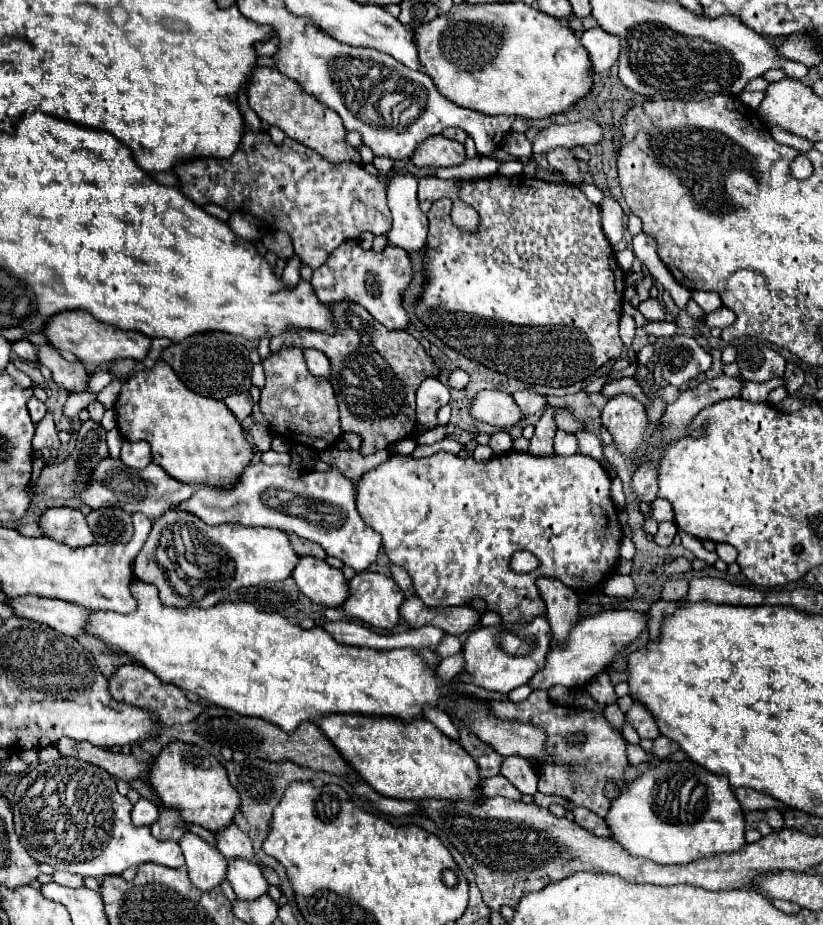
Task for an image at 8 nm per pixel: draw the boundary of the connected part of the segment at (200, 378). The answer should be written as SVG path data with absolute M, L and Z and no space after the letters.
M224 331L196 333L180 343L172 343L162 351L162 359L168 361L168 365L176 371L188 389L204 397L222 401L228 393L242 393L252 387L250 353L236 335L228 335Z

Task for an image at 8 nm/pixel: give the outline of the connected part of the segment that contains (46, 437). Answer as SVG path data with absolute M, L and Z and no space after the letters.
M44 417L40 423L36 423L36 433L34 433L34 439L32 439L32 447L36 451L40 451L44 447L54 447L54 449L60 447L60 439L56 435L56 427L54 427L54 421L50 417Z

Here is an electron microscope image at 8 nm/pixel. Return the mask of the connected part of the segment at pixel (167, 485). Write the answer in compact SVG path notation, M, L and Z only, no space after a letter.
M106 457L104 461L98 461L96 469L92 469L92 481L88 481L88 489L84 489L84 493L78 499L82 499L92 509L120 507L120 509L126 509L128 513L140 511L148 519L154 521L170 505L178 505L178 503L186 501L188 497L192 497L194 489L196 489L194 485L188 485L188 483L182 483L182 481L170 477L156 463L150 463L144 471L138 471L138 469L128 469L120 459Z

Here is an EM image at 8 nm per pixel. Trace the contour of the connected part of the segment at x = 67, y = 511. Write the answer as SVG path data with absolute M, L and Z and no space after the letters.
M70 507L46 509L40 515L38 525L46 537L68 547L88 547L94 543L94 535L86 525L86 517Z

